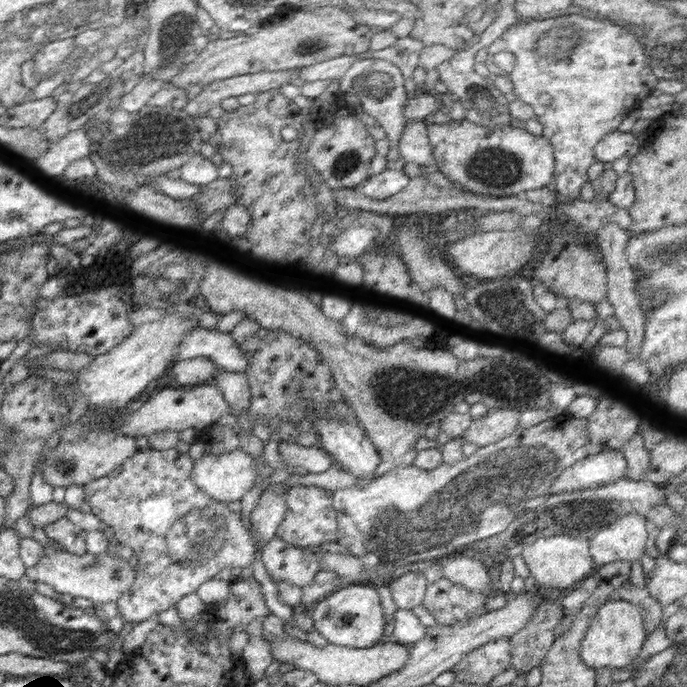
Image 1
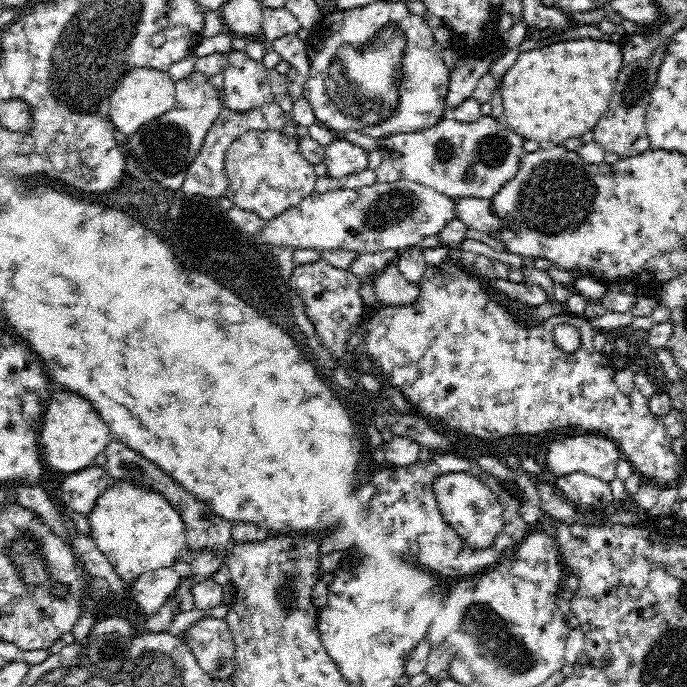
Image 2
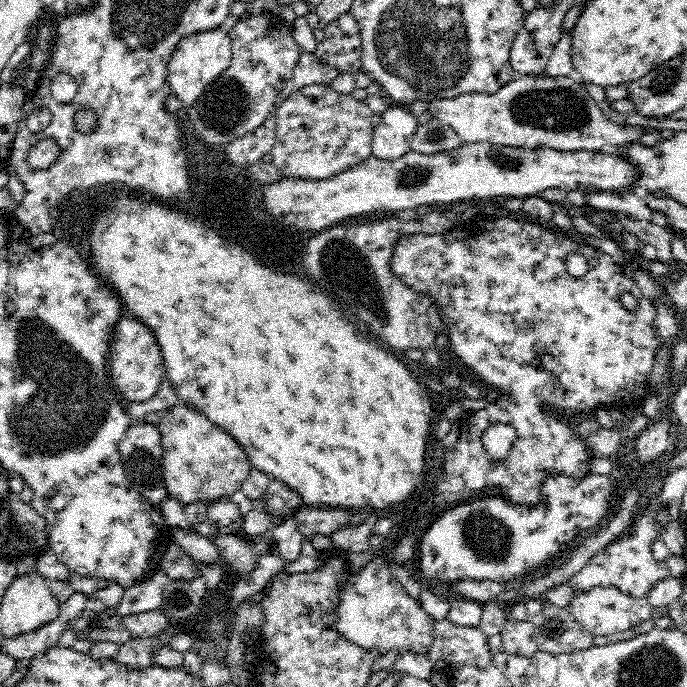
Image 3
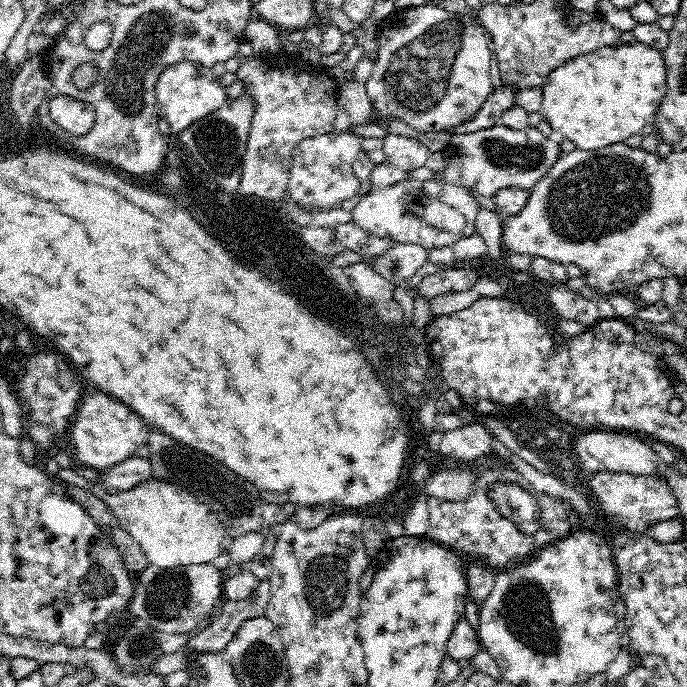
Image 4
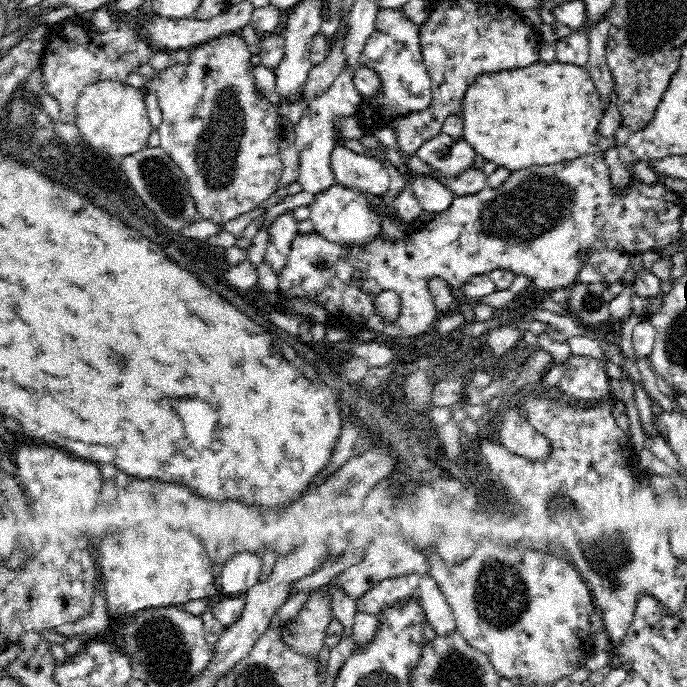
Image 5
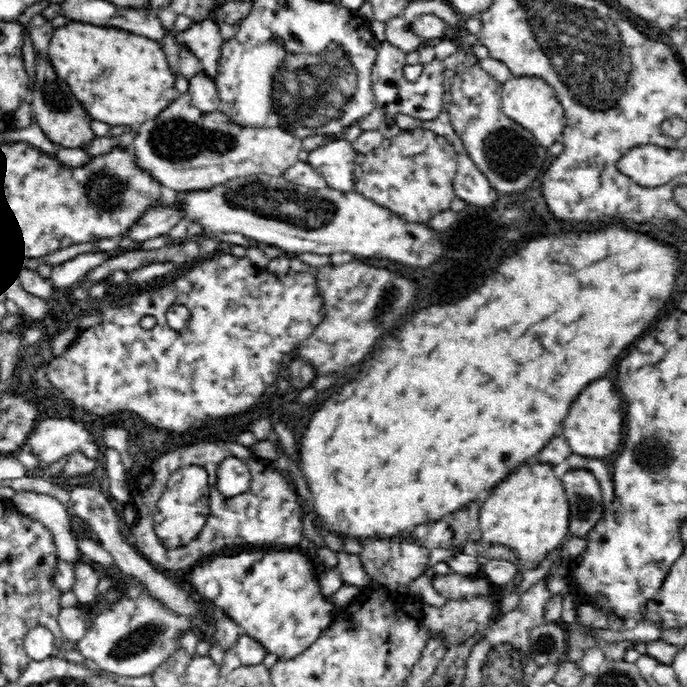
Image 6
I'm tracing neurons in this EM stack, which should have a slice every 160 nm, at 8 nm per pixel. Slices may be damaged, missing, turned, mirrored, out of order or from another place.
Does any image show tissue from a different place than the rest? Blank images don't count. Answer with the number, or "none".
1

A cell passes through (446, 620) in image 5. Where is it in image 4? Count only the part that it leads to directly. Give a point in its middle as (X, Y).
(463, 643)

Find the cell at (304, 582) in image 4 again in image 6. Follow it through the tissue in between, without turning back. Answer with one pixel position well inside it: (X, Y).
(363, 660)

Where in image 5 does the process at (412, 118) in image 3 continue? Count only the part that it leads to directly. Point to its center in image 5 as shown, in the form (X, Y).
(351, 170)

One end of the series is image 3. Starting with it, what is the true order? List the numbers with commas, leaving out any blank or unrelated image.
3, 6, 2, 4, 5

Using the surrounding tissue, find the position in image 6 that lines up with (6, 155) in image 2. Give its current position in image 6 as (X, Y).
(667, 166)

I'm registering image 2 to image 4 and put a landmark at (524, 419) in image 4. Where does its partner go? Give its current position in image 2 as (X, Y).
(473, 416)

